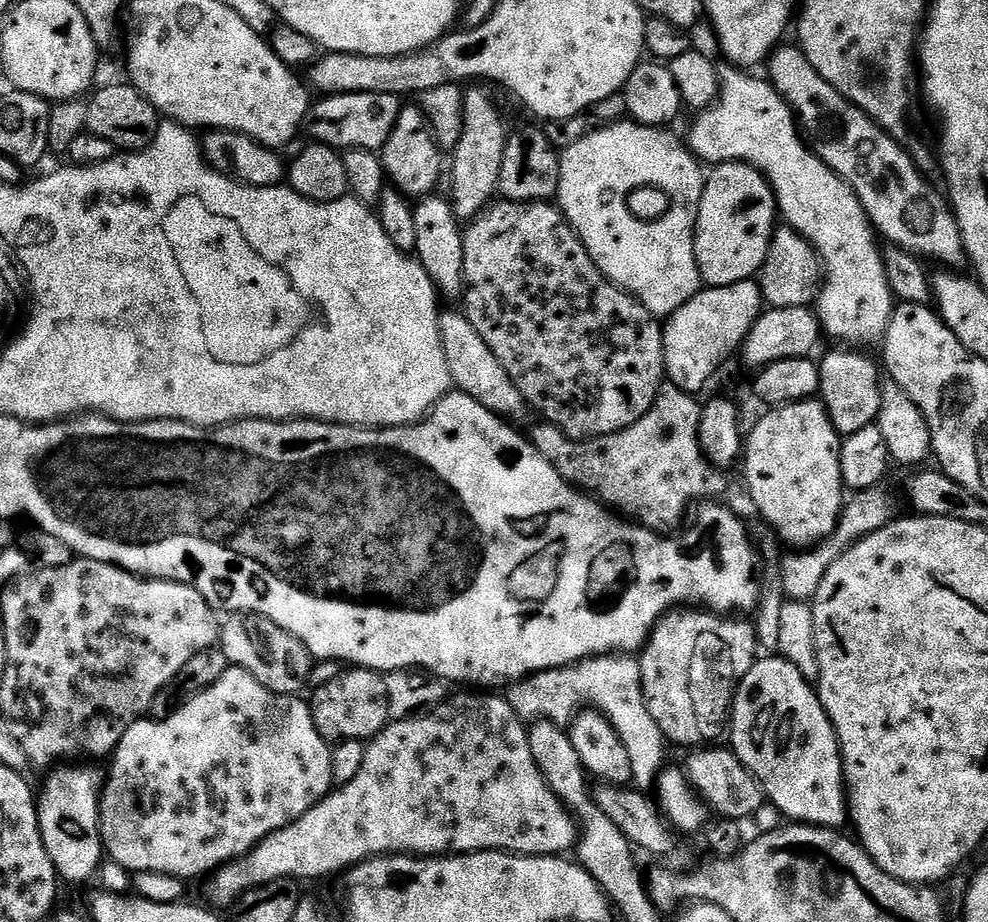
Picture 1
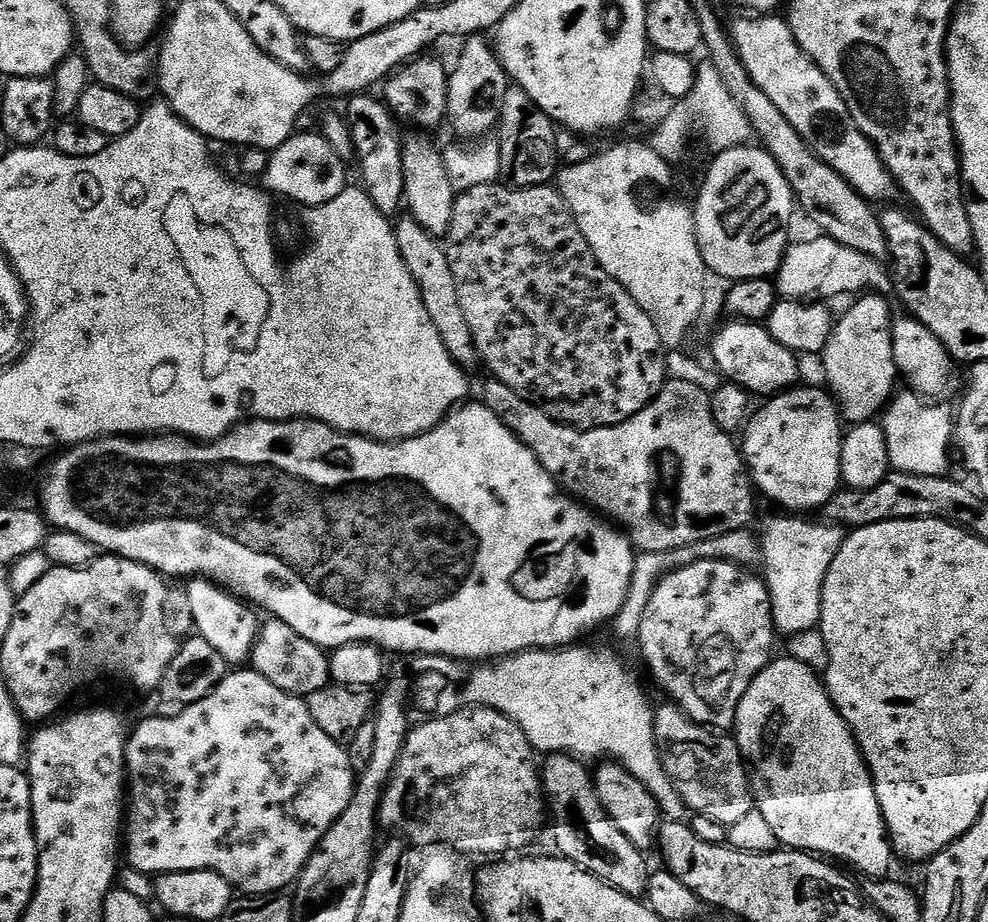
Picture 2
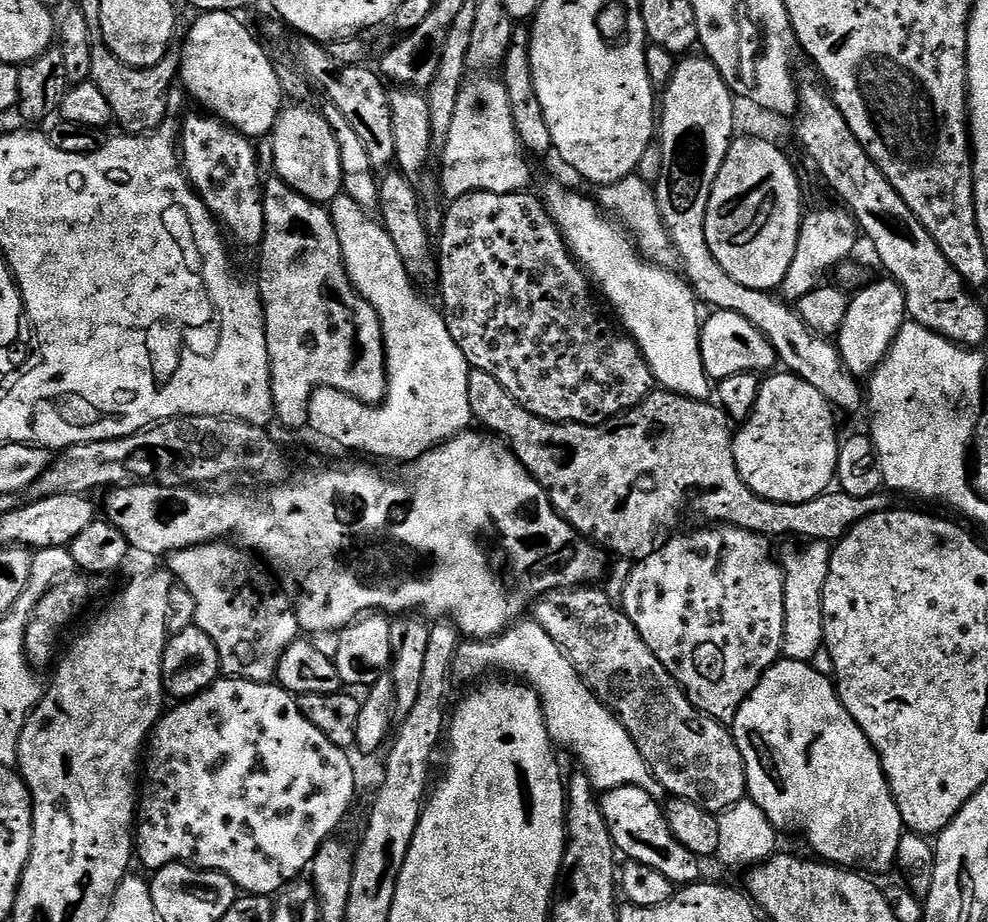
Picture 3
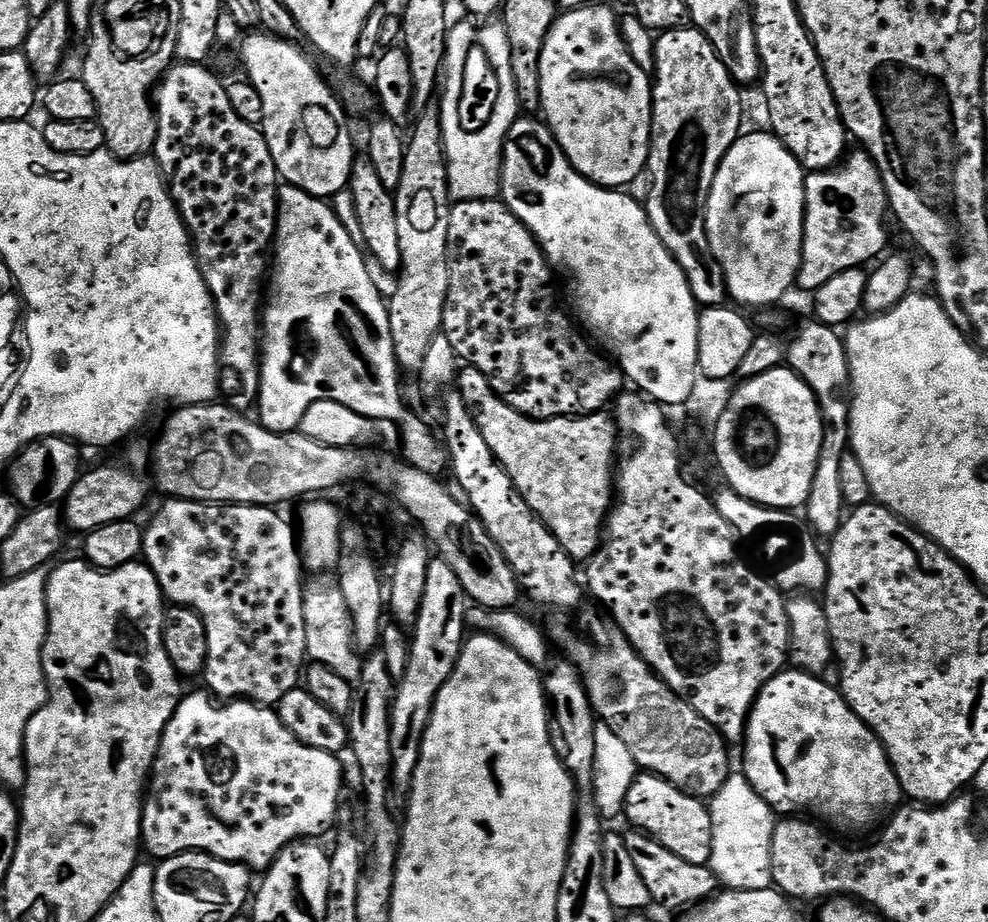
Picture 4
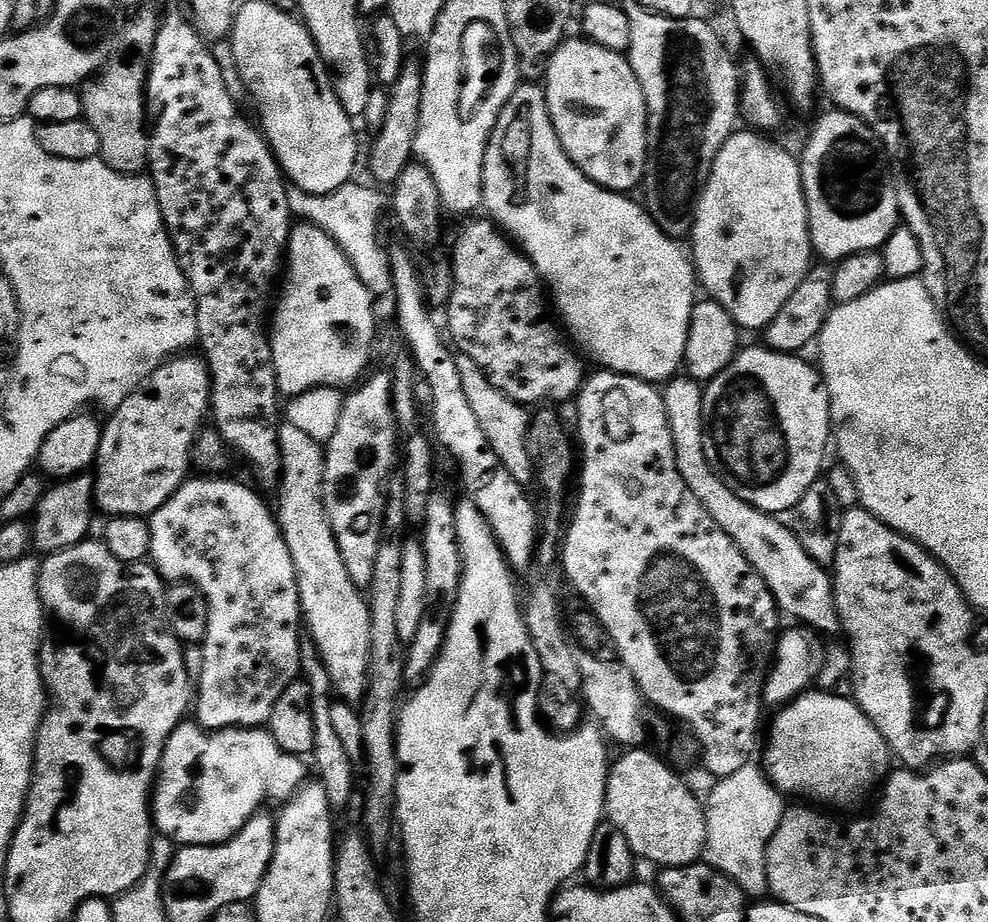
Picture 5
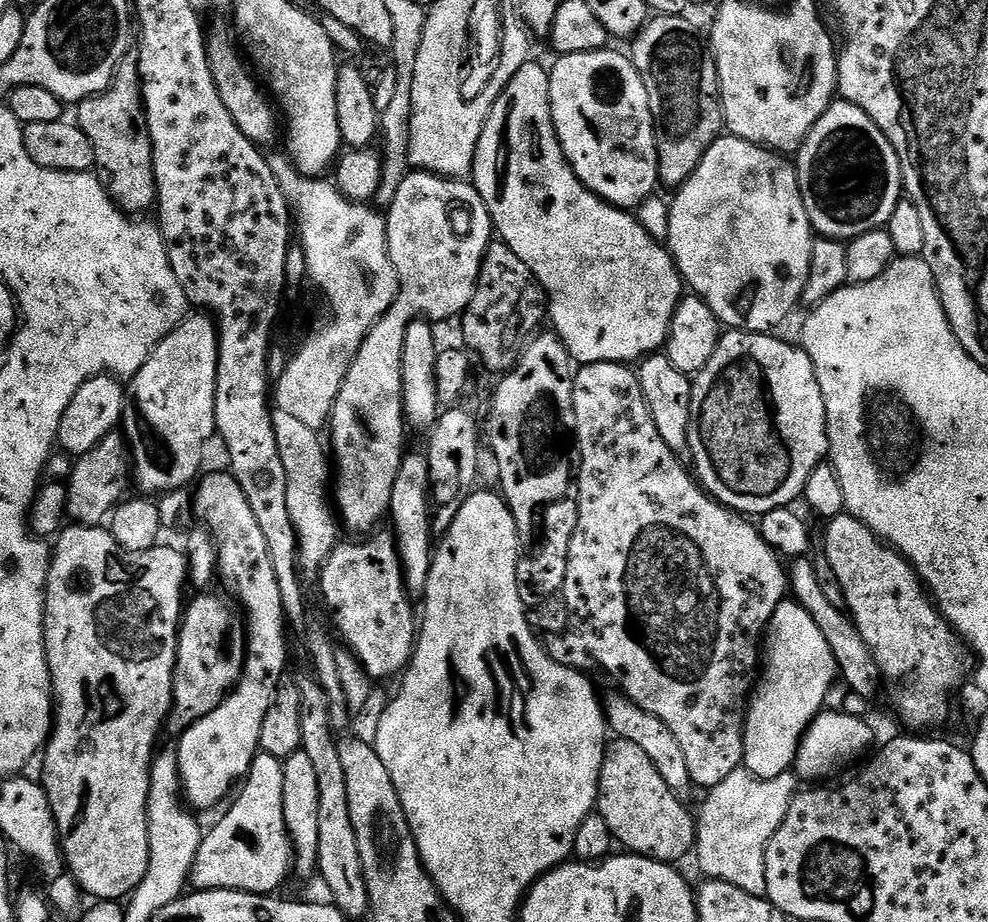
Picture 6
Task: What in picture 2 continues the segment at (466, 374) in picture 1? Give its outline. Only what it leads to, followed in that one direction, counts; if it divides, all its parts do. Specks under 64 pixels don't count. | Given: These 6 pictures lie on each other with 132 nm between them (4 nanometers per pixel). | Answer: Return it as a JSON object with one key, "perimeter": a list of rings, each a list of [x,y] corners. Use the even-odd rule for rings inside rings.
{"perimeter":[[[407,214],[395,221],[394,231],[398,250],[422,294],[426,314],[430,314],[430,322],[434,322],[434,330],[438,330],[438,338],[442,338],[442,346],[446,346],[452,361],[461,368],[471,370],[477,367],[476,347],[472,344],[470,326],[466,326],[466,314],[462,314],[462,302],[458,302],[458,282],[454,282],[454,270],[450,270],[447,247],[437,237],[422,230],[422,226]]]}

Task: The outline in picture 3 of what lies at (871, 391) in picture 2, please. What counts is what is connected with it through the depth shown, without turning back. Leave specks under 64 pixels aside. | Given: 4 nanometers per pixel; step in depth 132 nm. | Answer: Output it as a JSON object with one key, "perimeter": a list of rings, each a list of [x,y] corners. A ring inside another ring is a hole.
{"perimeter":[[[891,278],[876,280],[868,284],[855,297],[848,301],[846,318],[842,318],[840,331],[834,337],[834,343],[840,350],[840,357],[851,376],[871,377],[877,365],[884,360],[889,345],[892,344],[900,328],[906,323],[906,298],[904,291]]]}

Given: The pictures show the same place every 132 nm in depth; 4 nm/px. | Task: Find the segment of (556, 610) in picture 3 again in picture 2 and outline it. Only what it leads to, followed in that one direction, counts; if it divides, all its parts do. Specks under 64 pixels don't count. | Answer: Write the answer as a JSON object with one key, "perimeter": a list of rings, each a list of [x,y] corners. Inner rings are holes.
{"perimeter":[[[664,702],[660,709],[655,709],[652,729],[662,766],[674,790],[682,794],[682,802],[689,813],[714,818],[714,822],[727,826],[753,812],[750,772],[731,735],[705,730],[671,702]]]}

